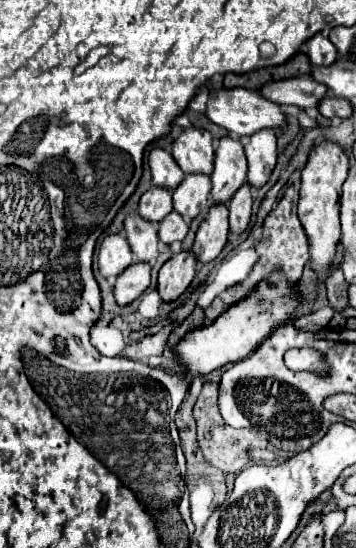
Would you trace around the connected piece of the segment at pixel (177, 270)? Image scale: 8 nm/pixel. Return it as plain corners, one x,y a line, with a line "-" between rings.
180,252
172,256
158,274
158,292
162,302
178,300
196,274
196,258
192,252

